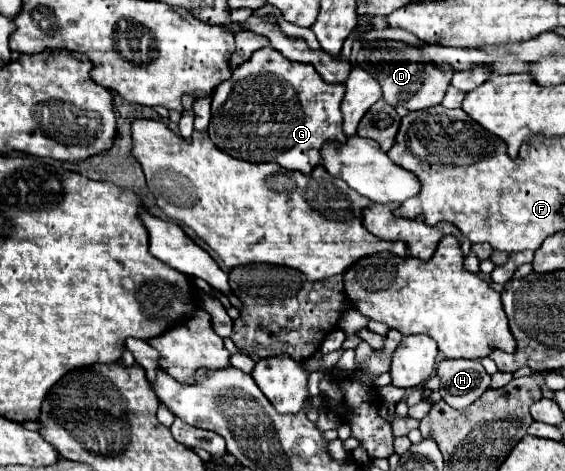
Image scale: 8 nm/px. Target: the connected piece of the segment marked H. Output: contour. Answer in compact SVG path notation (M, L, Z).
M441 360L437 366L441 396L451 408L467 408L489 388L491 376L479 360Z

